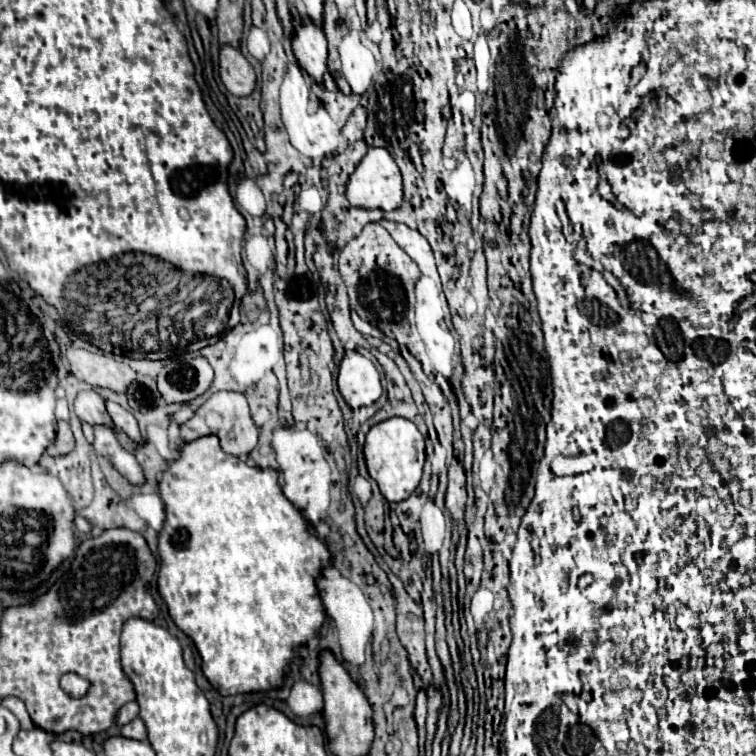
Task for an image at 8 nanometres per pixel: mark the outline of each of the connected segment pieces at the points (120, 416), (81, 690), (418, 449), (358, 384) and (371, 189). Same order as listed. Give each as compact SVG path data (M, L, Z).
M106 401L106 409L108 409L108 415L112 417L112 421L118 429L122 429L132 441L142 441L140 431L138 431L138 423L130 411L126 411L124 407L120 407L114 401Z
M66 673L62 679L60 679L60 687L70 695L70 697L84 697L84 693L88 693L90 689L90 681L82 679L82 677L76 677L74 673Z
M390 417L376 423L364 443L364 457L368 465L370 477L378 483L382 495L392 501L404 501L420 483L422 465L426 459L424 453L424 437L420 435L418 427L404 417Z
M348 351L338 369L338 389L350 407L372 405L382 395L374 363L358 351Z
M372 147L366 157L360 161L352 177L348 179L348 189L346 189L348 201L360 209L382 209L382 211L392 211L400 207L402 203L402 177L396 161L386 149L376 149Z

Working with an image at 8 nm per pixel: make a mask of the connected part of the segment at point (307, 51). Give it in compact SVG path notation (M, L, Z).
M298 23L292 35L292 51L296 55L298 65L302 65L302 69L306 69L306 73L322 83L322 77L328 73L326 69L326 37L322 33L322 29L314 23Z

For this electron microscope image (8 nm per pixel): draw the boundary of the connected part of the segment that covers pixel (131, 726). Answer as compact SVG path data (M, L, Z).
M134 719L128 725L122 727L122 735L128 739L138 739L138 741L146 741L146 727L142 723L142 719Z

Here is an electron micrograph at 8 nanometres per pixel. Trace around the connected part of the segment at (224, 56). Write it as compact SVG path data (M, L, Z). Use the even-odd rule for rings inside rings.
M232 45L220 47L220 79L226 89L238 97L250 95L256 85L254 67L240 53L240 49Z

